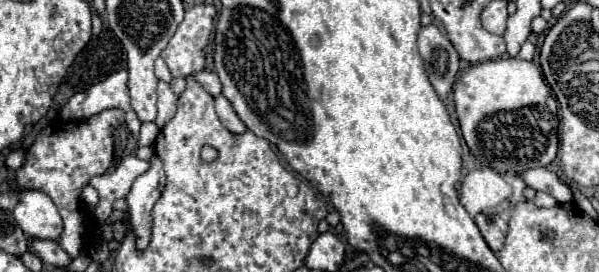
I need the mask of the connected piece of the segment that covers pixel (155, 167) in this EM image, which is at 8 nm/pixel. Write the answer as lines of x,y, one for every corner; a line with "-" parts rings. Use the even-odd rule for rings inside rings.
151,157
151,169
135,179
127,195
129,223
131,223
131,231
135,233
135,245
139,251
145,251
145,247
149,245
151,225
153,225
151,211
163,187
165,187
165,173
161,161
157,157

